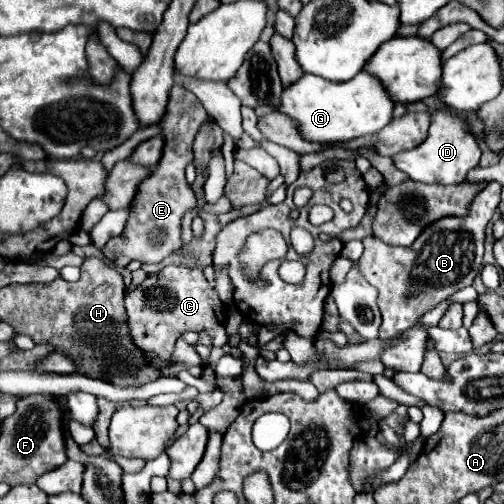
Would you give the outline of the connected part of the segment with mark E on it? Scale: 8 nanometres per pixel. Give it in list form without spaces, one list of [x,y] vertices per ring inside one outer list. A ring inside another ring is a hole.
[[[174,85],[170,91],[168,111],[162,119],[164,157],[160,159],[160,165],[154,169],[154,175],[140,185],[136,193],[136,209],[128,219],[124,231],[116,239],[112,237],[102,247],[102,255],[116,267],[126,267],[130,261],[162,263],[166,257],[182,249],[182,217],[188,209],[196,205],[196,195],[184,179],[184,167],[194,157],[192,141],[206,119],[208,113],[204,113],[200,101],[196,101],[196,97],[192,97],[192,93],[188,93],[182,85]]]

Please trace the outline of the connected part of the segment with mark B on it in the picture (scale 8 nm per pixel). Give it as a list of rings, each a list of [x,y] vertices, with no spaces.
[[[488,183],[484,193],[476,195],[468,217],[444,217],[432,223],[410,247],[392,247],[382,243],[378,237],[362,239],[364,253],[358,263],[364,279],[380,293],[380,339],[406,331],[446,297],[472,285],[474,277],[482,269],[482,229],[486,229],[500,203],[500,191],[500,183]]]

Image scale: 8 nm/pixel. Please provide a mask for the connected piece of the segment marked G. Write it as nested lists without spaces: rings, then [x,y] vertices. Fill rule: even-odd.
[[[362,71],[352,81],[336,83],[318,75],[304,75],[282,91],[280,111],[300,123],[300,133],[312,143],[346,143],[356,137],[378,133],[392,121],[394,101],[374,75]]]

